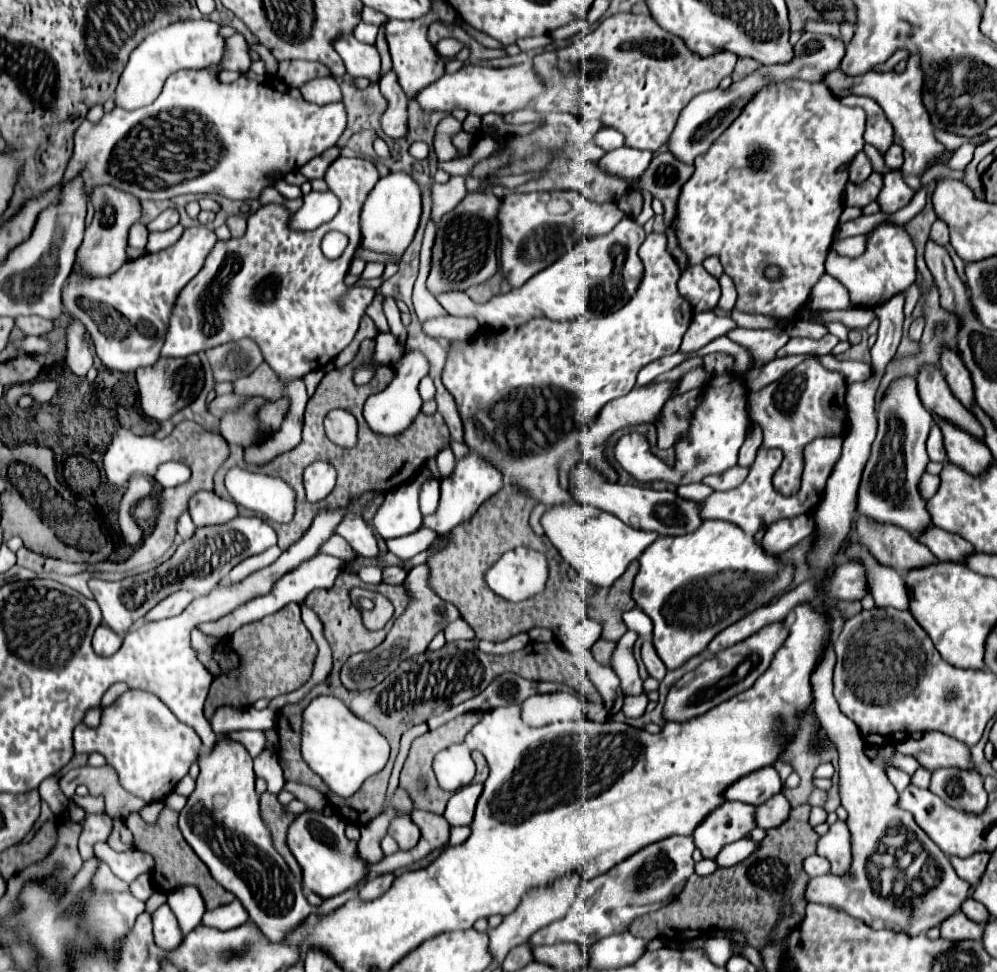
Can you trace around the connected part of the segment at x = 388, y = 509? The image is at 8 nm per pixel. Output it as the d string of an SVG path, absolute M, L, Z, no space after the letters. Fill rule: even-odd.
M420 469L412 481L400 485L400 489L394 489L392 493L386 493L386 501L374 517L374 525L385 540L410 535L422 527L418 493L424 479L430 479L428 469Z

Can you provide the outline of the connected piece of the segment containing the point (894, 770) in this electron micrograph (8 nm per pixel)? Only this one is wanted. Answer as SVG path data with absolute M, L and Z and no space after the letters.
M888 765L888 767L884 767L884 773L886 773L886 777L890 779L890 783L896 787L898 793L904 791L904 789L910 785L910 777L908 777L908 773L904 773L904 771L898 769L898 767Z

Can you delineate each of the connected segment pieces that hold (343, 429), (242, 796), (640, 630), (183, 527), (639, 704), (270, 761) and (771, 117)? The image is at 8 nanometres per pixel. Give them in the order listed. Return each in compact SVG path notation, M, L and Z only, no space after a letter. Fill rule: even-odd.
M342 409L330 411L324 421L324 427L326 427L326 435L336 445L352 447L356 443L358 425L356 425L356 419L348 411L342 411Z
M220 739L210 755L200 757L196 789L180 811L178 825L188 845L206 863L214 881L238 897L250 919L270 941L278 941L310 913L328 913L330 909L340 907L346 899L352 899L354 893L326 899L320 909L306 901L300 883L290 873L284 857L272 845L270 827L258 813L254 779L252 757L248 751L240 747L240 743Z
M634 607L628 613L624 613L624 623L626 623L628 629L636 631L640 637L652 635L652 621L640 607Z
M184 513L184 517L180 517L180 521L178 521L178 535L184 539L184 541L188 541L188 539L192 539L194 537L194 531L196 531L196 527L192 525L192 521L186 521L186 513Z
M642 693L638 697L626 697L622 711L628 717L642 717L644 715L644 707L646 707L646 701L644 701L644 693Z
M266 749L264 753L260 753L260 757L254 759L254 771L256 771L258 777L264 777L266 779L270 791L274 791L274 793L280 793L282 791L282 785L284 785L282 769L278 765L276 755L270 749Z
M786 81L784 85L770 85L768 89L760 91L752 103L748 103L748 107L744 107L744 113L732 123L732 127L728 127L714 143L712 147L698 155L694 161L694 173L692 177L686 181L682 193L680 193L680 201L678 201L678 219L674 223L676 227L676 235L680 241L680 247L686 251L688 255L688 263L696 265L702 263L708 255L718 255L724 271L734 279L736 289L738 289L738 301L736 307L738 311L744 313L758 313L758 315L770 315L770 317L786 317L790 319L792 315L798 313L798 309L808 301L812 287L818 283L818 279L824 275L824 259L828 255L828 249L832 245L834 239L834 231L842 213L842 191L844 185L848 181L848 175L838 173L840 165L844 165L846 161L850 161L858 151L862 151L864 147L864 121L866 115L860 107L844 107L840 105L840 101L830 93L830 89L824 83L806 83L806 81ZM776 265L780 267L780 277L778 279L770 279L764 275L766 267Z

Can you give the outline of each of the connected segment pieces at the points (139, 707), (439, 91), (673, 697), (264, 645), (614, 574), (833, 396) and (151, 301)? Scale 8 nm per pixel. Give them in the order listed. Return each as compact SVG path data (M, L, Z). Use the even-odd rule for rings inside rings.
M130 689L126 691L114 705L102 709L102 723L98 729L90 729L78 725L74 729L74 753L100 753L106 757L108 765L112 765L120 777L120 783L132 795L146 799L148 803L160 801L166 793L170 793L176 783L188 773L190 765L196 761L200 751L198 733L186 723L178 721L176 715L152 693Z
M522 63L506 69L492 69L492 67L480 67L480 65L464 65L456 73L446 73L432 85L418 91L412 99L426 111L426 113L452 113L454 109L464 109L474 115L486 115L486 113L512 113L518 109L528 107L540 93L544 91L544 85L540 85L540 79L536 77L536 71L532 69L532 63Z
M784 623L770 625L768 629L760 629L760 633L736 643L734 647L720 651L712 659L702 661L696 669L688 671L682 679L678 679L670 687L662 707L664 721L676 721L676 723L690 721L692 717L704 715L708 709L720 705L722 701L728 701L728 697L734 697L736 693L742 693L744 689L748 689L768 669L774 653L780 649L786 635L788 633Z
M288 603L278 613L236 629L228 639L226 649L230 649L230 653L236 653L240 657L240 669L234 673L214 677L204 705L204 715L208 719L218 707L224 705L242 709L254 705L262 697L272 699L296 691L310 679L318 655L318 647L310 631L304 627L300 619L300 605L296 603ZM230 683L232 683L232 701L230 701Z
M582 503L550 507L542 515L542 527L564 561L568 561L588 583L596 587L610 587L618 577L622 577L628 565L658 539L658 533L654 531L632 529L618 517Z
M806 359L782 379L748 395L750 419L764 433L764 447L778 447L784 451L784 461L774 475L774 487L782 495L792 495L800 489L804 469L804 449L818 437L844 437L848 431L846 409L846 379L842 373L824 369L816 359Z
M190 227L184 229L182 237L168 249L160 253L146 253L134 261L126 261L126 265L120 267L120 271L112 273L112 277L102 279L80 279L72 277L62 291L62 303L70 313L76 313L76 317L88 327L90 335L94 337L96 355L100 361L114 371L136 371L138 367L150 367L160 359L160 349L166 339L168 321L172 315L172 307L176 303L178 293L186 287L186 283L198 275L198 271L204 267L204 261L212 247L216 245L218 237L214 231L206 227Z

